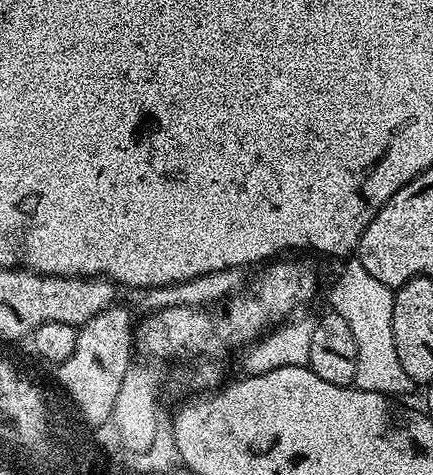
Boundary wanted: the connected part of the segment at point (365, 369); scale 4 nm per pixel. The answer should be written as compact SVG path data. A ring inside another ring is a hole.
M351 256L342 263L339 275L331 286L330 309L341 315L353 332L353 341L357 343L357 376L354 380L356 390L377 392L388 396L400 396L413 390L405 368L397 360L397 344L393 344L393 300L395 290L381 284L361 264L358 256Z

